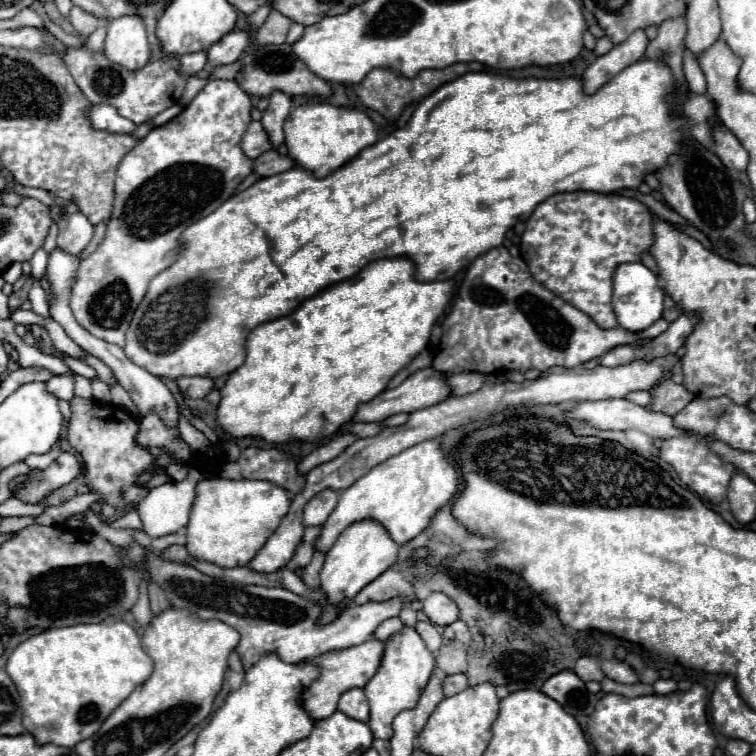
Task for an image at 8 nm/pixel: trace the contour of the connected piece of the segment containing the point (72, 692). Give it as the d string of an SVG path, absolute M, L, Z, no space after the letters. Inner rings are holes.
M118 620L118 622L98 622L98 624L76 624L64 628L52 628L24 640L8 658L6 672L14 680L20 704L22 704L22 726L28 734L36 738L38 744L56 744L72 748L80 740L90 738L106 716L144 684L152 674L152 660L140 646L140 636L136 630Z

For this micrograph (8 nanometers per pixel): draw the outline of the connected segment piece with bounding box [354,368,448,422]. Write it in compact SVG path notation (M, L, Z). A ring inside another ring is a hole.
M424 368L406 378L398 388L384 390L372 402L362 404L354 422L378 422L398 412L414 412L448 398L446 376Z

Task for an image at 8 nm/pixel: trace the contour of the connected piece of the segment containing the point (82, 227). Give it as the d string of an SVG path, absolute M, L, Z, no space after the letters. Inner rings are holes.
M80 212L64 214L58 222L58 228L60 228L58 248L72 256L78 256L88 246L88 242L92 240L92 234L94 234L94 226Z

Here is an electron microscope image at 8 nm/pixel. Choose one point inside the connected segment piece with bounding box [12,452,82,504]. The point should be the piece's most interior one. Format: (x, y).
(39, 484)

